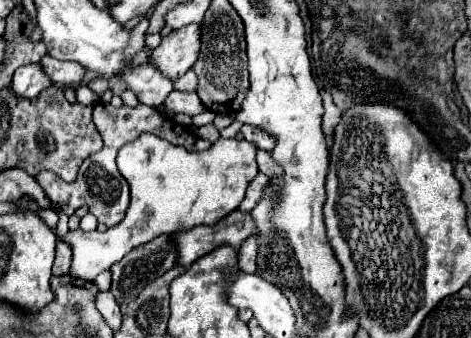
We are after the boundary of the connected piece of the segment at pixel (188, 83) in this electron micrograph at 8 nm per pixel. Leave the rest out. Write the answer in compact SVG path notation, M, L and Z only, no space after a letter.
M190 71L190 73L184 73L182 77L178 77L174 81L174 89L178 89L178 91L196 91L196 83L198 83L198 79L196 79L194 71Z

